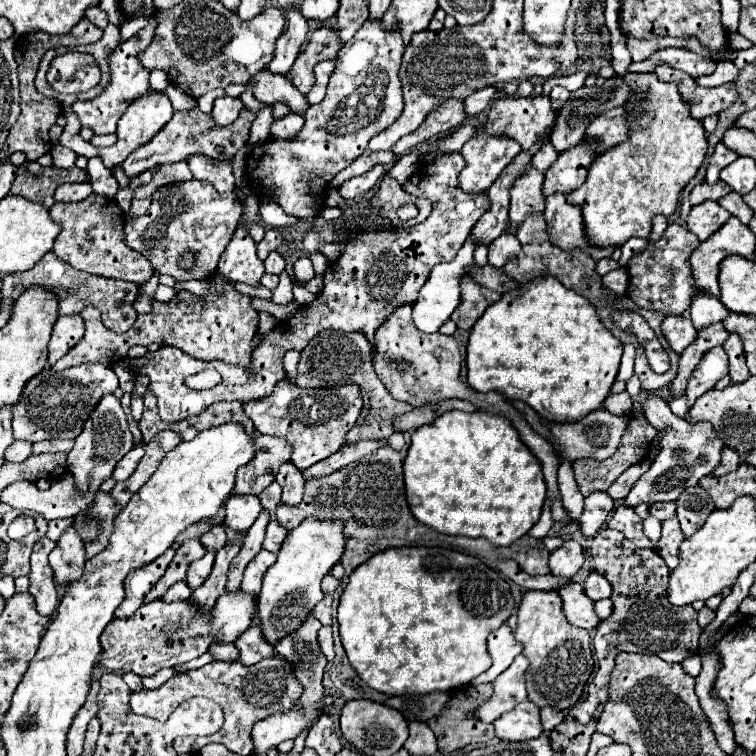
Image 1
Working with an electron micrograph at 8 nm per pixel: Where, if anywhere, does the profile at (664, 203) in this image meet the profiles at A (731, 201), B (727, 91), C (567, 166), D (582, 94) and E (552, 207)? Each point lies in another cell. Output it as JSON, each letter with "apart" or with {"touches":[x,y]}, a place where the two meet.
{"A":"apart","B":{"touches":[682,96]},"C":{"touches":[585,177]},"D":{"touches":[629,89]},"E":{"touches":[584,225]}}

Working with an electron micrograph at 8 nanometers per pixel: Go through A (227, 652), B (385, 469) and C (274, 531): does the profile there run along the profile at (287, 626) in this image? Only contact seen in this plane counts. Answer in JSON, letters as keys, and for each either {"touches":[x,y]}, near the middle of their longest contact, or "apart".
{"A":"apart","B":{"touches":[322,519]},"C":{"touches":[282,542]}}

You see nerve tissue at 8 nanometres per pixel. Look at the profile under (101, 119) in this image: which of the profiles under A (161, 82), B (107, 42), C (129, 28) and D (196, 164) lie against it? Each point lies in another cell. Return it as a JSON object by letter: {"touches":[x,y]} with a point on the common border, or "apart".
{"A":{"touches":[149,80]},"B":{"touches":[108,66]},"C":{"touches":[136,32]},"D":"apart"}

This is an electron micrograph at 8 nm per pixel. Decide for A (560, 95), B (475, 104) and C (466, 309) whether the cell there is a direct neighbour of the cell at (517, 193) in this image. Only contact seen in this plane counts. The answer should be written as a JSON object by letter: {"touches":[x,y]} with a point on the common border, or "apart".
{"A":"apart","B":"apart","C":"apart"}

